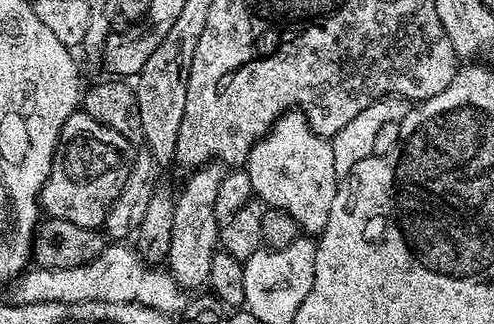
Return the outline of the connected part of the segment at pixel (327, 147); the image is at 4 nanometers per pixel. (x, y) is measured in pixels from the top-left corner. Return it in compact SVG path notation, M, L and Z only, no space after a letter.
M295 108L275 122L274 127L251 148L244 169L252 180L257 201L272 210L286 210L303 235L322 233L328 224L332 200L336 200L340 176L336 172L331 143L310 129L301 109Z

